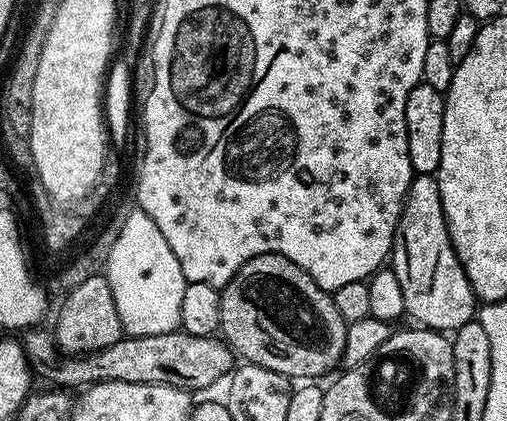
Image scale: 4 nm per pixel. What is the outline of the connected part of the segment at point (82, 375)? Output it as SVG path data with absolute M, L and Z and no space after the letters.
M37 325L23 332L24 352L33 372L39 378L41 375L42 378L49 379L52 382L49 384L60 389L69 389L68 387L83 389L94 383L105 383L115 379L127 383L161 383L171 387L193 389L192 387L208 387L211 383L218 382L220 378L223 380L234 367L232 348L224 342L223 338L216 335L194 337L190 333L179 329L170 333L158 333L157 335L130 335L114 341L114 345L106 345L106 349L87 351L85 355L70 355L57 348L56 336L51 330L43 331L42 328L43 326Z

